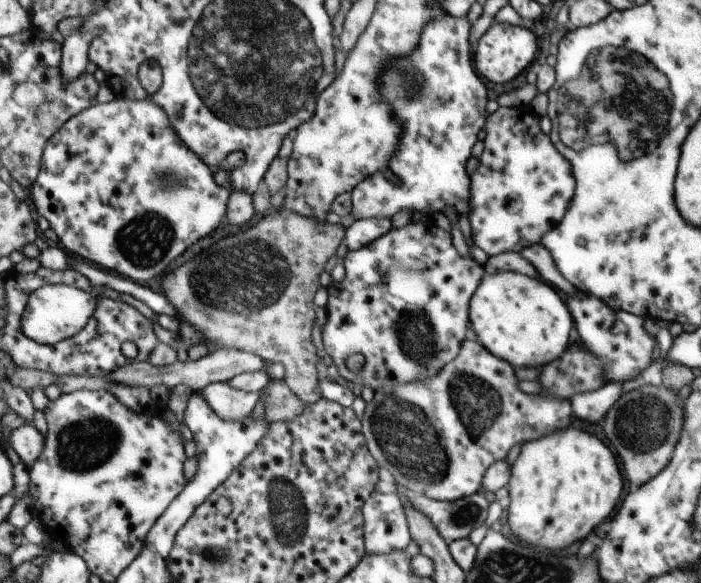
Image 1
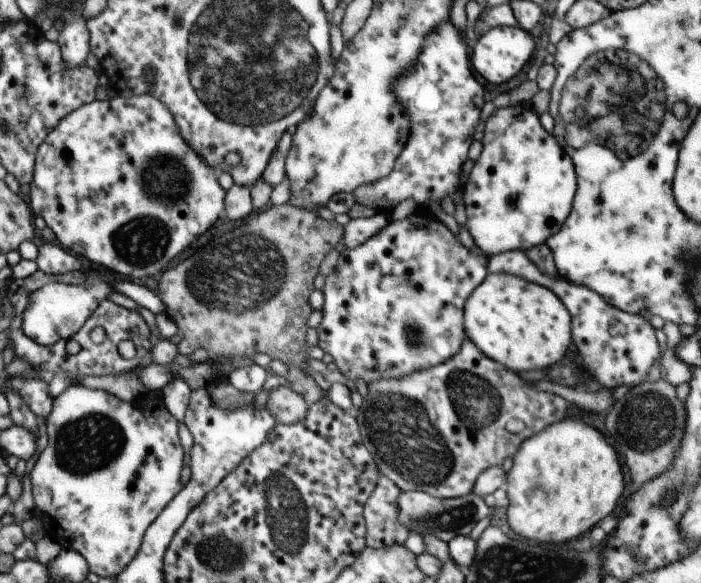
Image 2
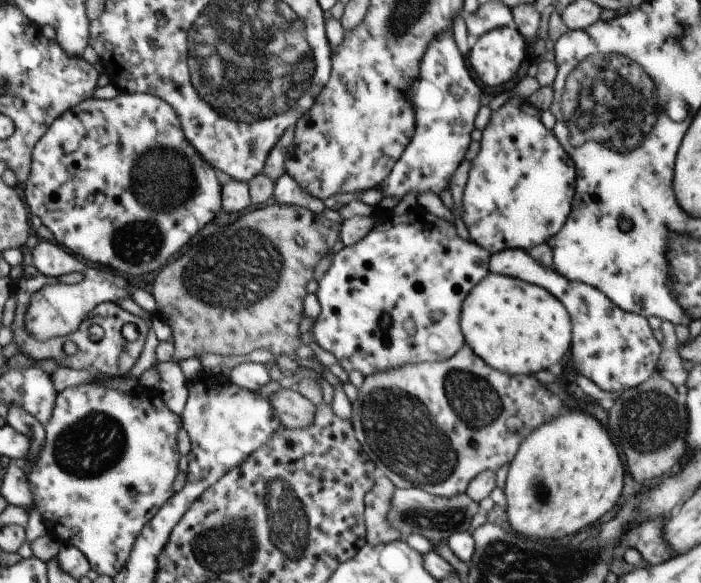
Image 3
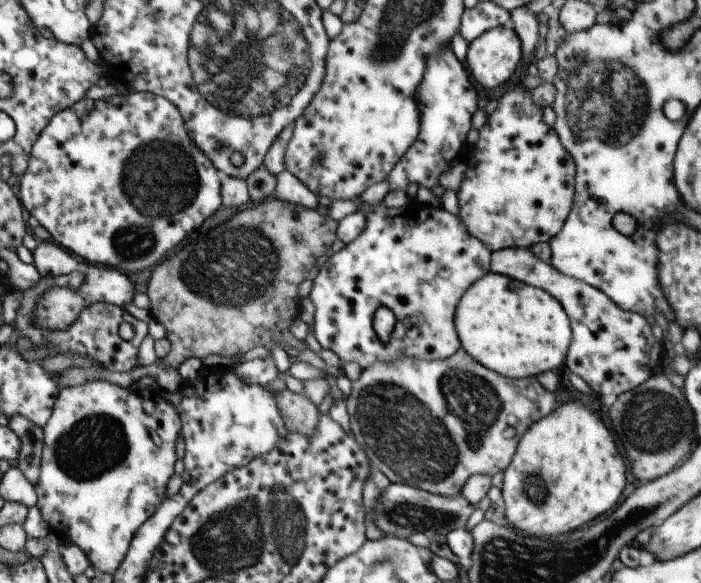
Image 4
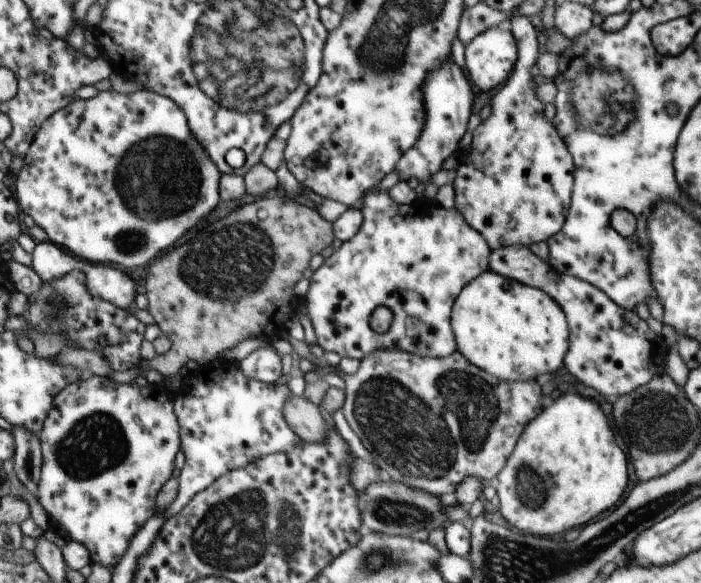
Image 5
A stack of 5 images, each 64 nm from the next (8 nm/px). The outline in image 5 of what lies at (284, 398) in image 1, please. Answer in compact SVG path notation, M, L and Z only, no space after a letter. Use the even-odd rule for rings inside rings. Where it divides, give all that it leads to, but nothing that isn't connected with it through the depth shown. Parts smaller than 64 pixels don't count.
M291 395L290 398L286 398L282 414L286 424L290 425L290 430L306 444L314 444L314 442L318 444L326 440L327 423L317 404L306 400L303 396Z

